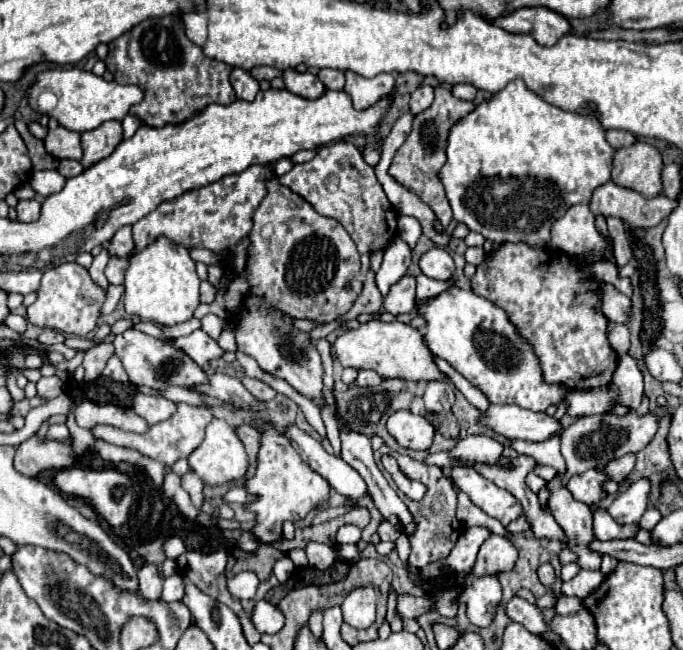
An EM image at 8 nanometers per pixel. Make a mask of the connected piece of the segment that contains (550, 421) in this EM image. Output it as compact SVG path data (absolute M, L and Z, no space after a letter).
M490 405L478 417L478 423L502 437L524 441L546 441L560 429L554 417L520 409L518 405Z

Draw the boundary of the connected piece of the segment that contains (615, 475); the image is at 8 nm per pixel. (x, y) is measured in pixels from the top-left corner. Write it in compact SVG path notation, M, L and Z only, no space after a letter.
M624 455L624 457L620 457L620 459L612 459L612 461L608 461L608 463L602 467L602 471L604 471L612 481L620 483L620 481L632 471L634 461L636 461L634 455Z

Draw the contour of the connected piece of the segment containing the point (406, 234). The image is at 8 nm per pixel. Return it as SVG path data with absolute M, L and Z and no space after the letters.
M398 215L398 233L400 237L410 245L414 247L418 237L422 235L422 227L418 223L416 217L408 217L408 215Z

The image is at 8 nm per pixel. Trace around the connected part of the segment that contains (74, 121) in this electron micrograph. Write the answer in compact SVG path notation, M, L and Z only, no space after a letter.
M70 67L70 69L50 69L38 75L36 85L30 87L30 107L38 109L38 97L50 91L58 97L56 107L50 111L50 115L54 119L58 119L58 123L70 131L92 131L98 129L102 123L106 121L122 121L130 107L140 103L144 99L144 93L140 87L136 85L120 85L116 81L104 81L102 77L88 73L84 69L78 67Z

